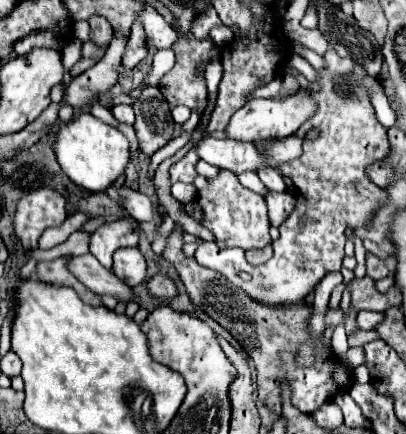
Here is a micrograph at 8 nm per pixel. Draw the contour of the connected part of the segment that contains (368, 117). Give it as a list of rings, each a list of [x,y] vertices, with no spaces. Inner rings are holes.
[[[328,50],[324,60],[328,68],[320,70],[320,92],[310,92],[318,104],[316,114],[306,120],[296,136],[304,140],[304,154],[298,160],[276,168],[296,186],[296,210],[280,226],[280,238],[274,240],[274,256],[262,266],[248,266],[241,248],[219,249],[214,242],[202,242],[196,250],[198,264],[220,272],[234,286],[254,300],[268,306],[292,306],[312,302],[312,288],[330,270],[342,268],[344,230],[350,226],[368,226],[388,194],[378,188],[366,174],[366,166],[390,156],[386,128],[376,120],[374,108],[362,86],[364,68],[354,60],[342,58],[336,50]],[[316,128],[318,136],[308,140],[308,132]]]

